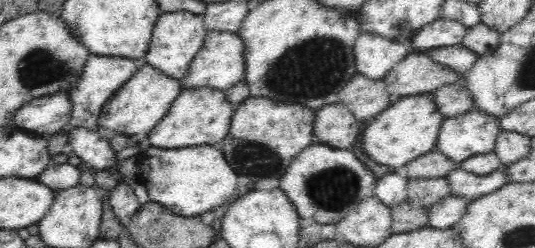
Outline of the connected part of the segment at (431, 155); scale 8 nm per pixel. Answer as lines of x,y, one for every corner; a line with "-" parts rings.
434,147
430,152
424,153
405,165
406,170
408,170
408,179
446,177
449,172
458,167
458,164
444,156
438,147

